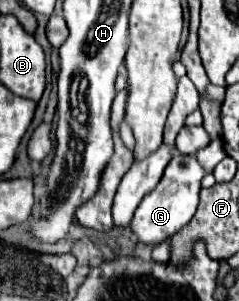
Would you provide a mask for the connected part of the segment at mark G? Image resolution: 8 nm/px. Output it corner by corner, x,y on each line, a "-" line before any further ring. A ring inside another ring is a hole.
175,154
171,158
161,182
149,196
143,198
143,202
139,204
131,220
131,230
137,236
139,244
145,244
145,246
161,244
169,240
173,234
177,234
193,218
199,204
199,188
201,188
199,184
203,176
205,176
205,170
201,168
195,156

